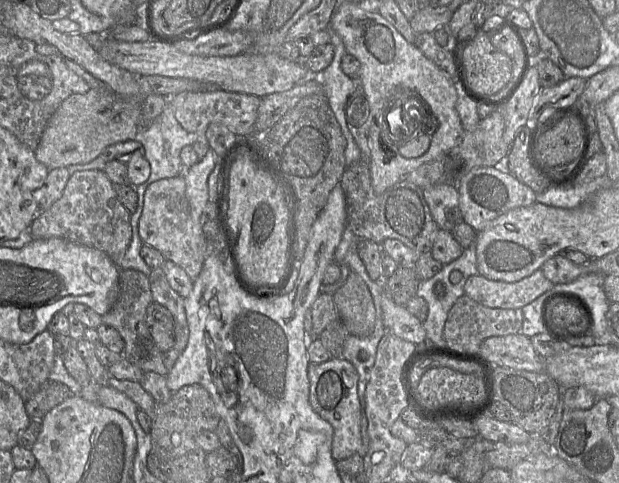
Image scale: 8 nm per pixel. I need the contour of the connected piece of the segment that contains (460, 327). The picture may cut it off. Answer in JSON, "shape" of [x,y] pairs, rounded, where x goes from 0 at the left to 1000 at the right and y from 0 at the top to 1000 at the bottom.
{"shape":[[[753,611],[732,629],[724,648],[716,696],[721,716],[746,729],[774,729],[779,708],[796,696],[816,696],[842,687],[847,654],[843,640],[793,638]]]}

